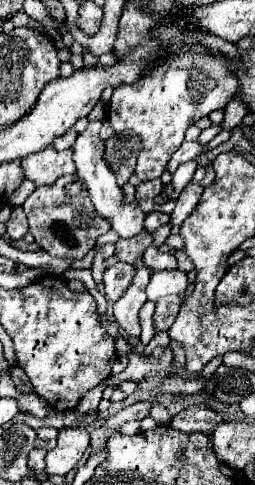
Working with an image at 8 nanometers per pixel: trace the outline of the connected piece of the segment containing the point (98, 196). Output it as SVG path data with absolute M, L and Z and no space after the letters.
M90 122L88 128L78 134L76 142L74 142L74 162L78 168L78 180L86 186L86 190L90 192L92 204L96 208L96 212L110 222L112 230L120 236L120 238L134 238L136 234L140 234L144 230L144 218L146 214L140 210L138 202L122 202L122 190L116 184L116 178L112 174L112 170L108 168L108 164L104 162L104 142L98 138L102 122Z

